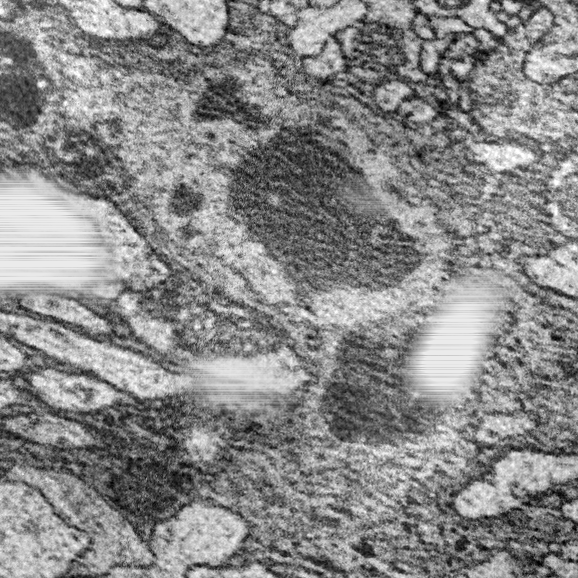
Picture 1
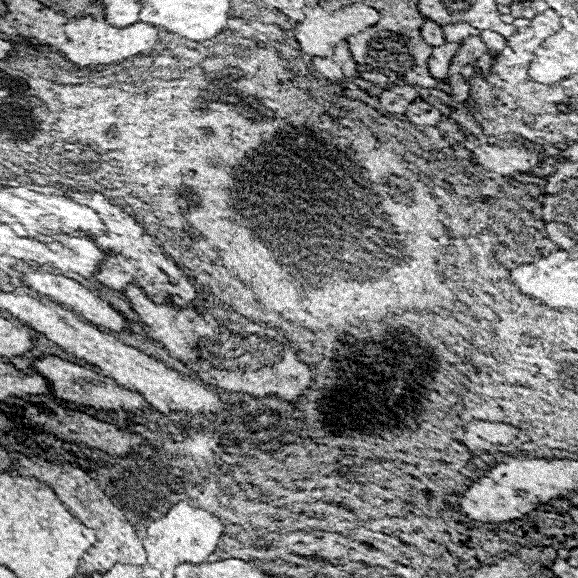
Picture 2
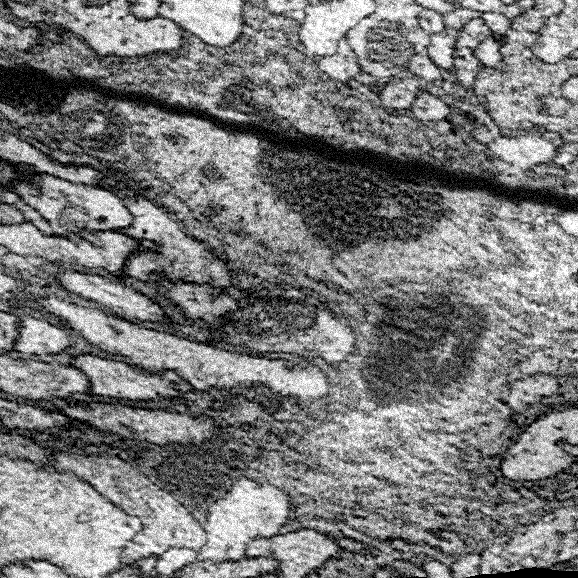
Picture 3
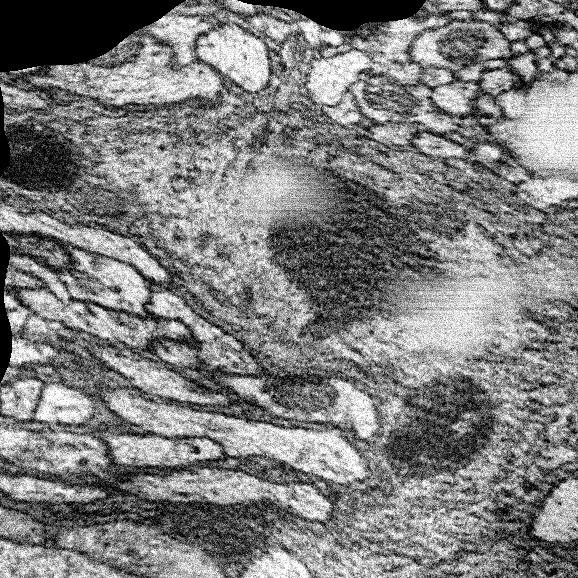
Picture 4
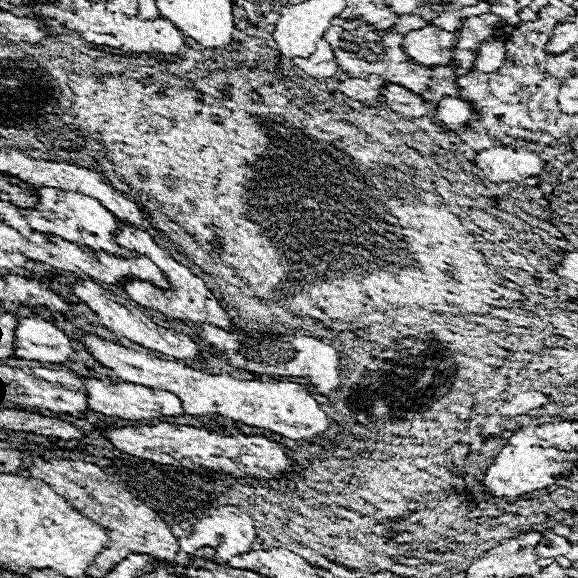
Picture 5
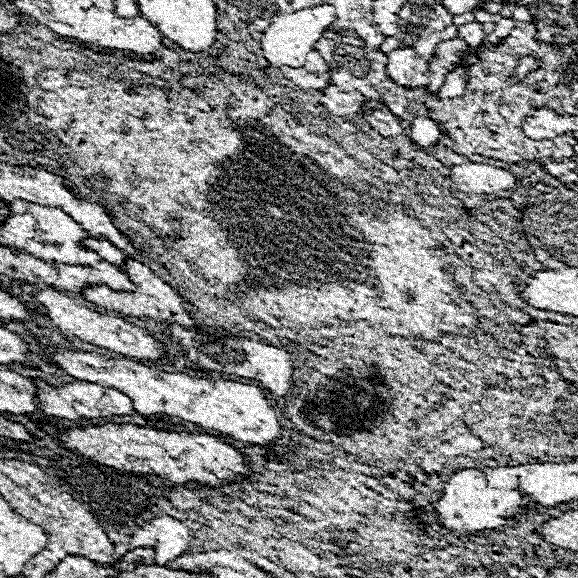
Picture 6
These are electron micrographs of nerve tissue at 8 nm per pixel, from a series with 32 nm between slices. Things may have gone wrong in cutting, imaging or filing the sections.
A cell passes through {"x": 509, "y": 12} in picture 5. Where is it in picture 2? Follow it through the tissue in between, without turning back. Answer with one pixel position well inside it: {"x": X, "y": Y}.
{"x": 495, "y": 43}

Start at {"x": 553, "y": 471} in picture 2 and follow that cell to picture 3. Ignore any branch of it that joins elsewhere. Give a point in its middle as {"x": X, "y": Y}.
{"x": 536, "y": 455}

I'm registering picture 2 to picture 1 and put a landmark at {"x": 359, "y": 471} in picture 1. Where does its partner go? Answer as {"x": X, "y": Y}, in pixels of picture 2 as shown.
{"x": 351, "y": 464}

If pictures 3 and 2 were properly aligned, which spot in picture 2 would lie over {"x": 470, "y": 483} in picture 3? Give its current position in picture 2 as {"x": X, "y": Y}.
{"x": 434, "y": 517}

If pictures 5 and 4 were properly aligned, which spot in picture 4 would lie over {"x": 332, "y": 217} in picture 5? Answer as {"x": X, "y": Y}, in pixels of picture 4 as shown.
{"x": 357, "y": 252}

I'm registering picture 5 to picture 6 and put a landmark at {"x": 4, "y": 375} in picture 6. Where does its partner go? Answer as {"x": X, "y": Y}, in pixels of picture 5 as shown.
{"x": 62, "y": 376}

